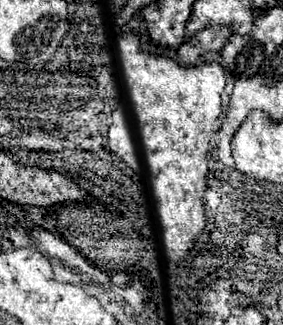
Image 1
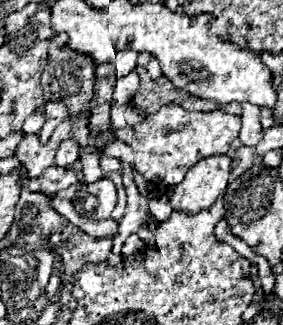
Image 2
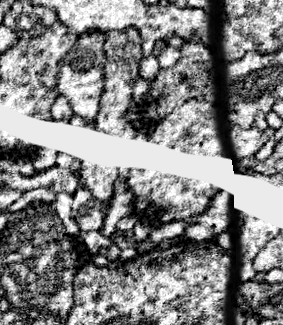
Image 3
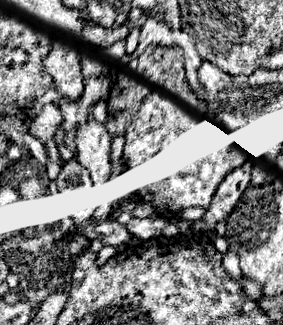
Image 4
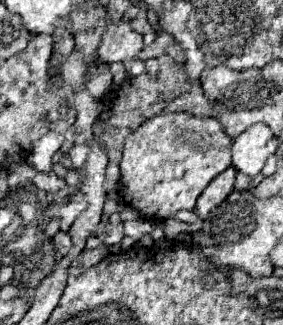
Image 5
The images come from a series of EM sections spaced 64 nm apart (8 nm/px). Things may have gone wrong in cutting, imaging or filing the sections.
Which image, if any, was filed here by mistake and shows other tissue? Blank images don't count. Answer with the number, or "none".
1

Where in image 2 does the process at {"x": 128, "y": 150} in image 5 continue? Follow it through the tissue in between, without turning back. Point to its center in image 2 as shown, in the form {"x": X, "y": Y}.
{"x": 170, "y": 142}

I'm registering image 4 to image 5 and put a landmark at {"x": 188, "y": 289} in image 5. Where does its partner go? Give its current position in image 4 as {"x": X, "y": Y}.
{"x": 201, "y": 292}

